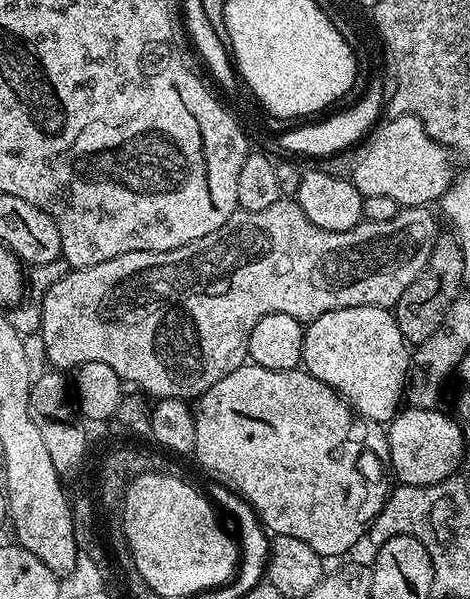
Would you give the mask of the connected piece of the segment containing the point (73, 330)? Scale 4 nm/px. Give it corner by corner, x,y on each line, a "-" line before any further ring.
292,197
278,198
271,208
263,208
259,212
237,209
223,224
223,228
215,228
215,232
207,232
207,236
199,236
199,240
191,240
191,244
183,244
174,250
144,250
143,252
127,252
123,256
115,256
111,260
103,260
103,264
95,264
91,268
82,270
72,269
70,274
64,276
57,284
52,284
41,296
42,326
39,333
40,340
45,341
45,354
49,357
48,365
62,372
72,371
74,368
88,362
102,362
115,368
122,383
131,385
138,391
159,398
183,398
196,400
211,388
211,384
219,384
223,376
235,372
239,367
246,365
249,356
249,337
251,328
263,320
263,316
272,314
286,314
295,316
302,324
314,322
319,316
327,312
335,312
339,308
352,306
384,306
396,307
399,296
411,288
411,284
427,268
427,260
431,260
431,252
435,248
439,231
437,231
438,215
432,214
429,206
407,206
398,209
397,215
391,220
378,222
362,221
355,228
347,232
327,232
319,228
319,224
311,224
299,208
299,204

